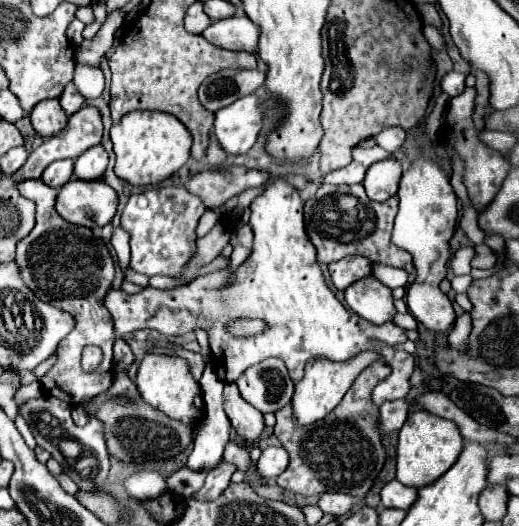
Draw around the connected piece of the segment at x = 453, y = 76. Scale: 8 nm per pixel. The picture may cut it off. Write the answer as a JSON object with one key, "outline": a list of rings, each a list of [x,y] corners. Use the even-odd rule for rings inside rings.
{"outline":[[[448,72],[448,74],[442,78],[442,82],[440,82],[444,94],[448,94],[450,98],[458,96],[458,94],[464,90],[464,78],[466,78],[466,76],[462,76],[462,74],[458,74],[458,72]]]}

